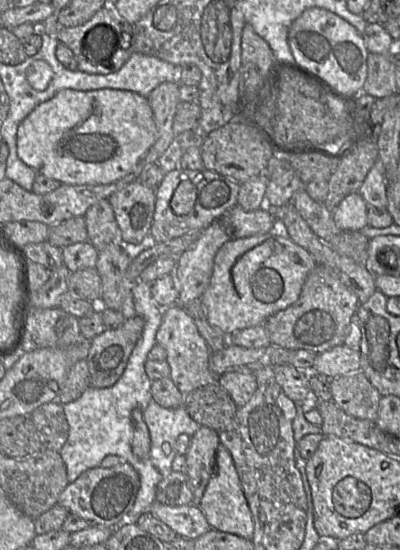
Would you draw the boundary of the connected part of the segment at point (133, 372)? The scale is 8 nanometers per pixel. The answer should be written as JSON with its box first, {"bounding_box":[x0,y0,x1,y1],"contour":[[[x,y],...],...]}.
{"bounding_box":[59,281,163,525],"contour":[[[136,281],[132,288],[136,315],[144,319],[144,329],[141,337],[131,353],[126,368],[121,377],[110,387],[88,387],[76,400],[63,405],[63,410],[69,424],[69,436],[59,451],[63,459],[69,483],[74,482],[84,471],[100,467],[101,461],[107,455],[113,454],[130,463],[140,477],[139,490],[132,509],[123,518],[120,525],[135,523],[156,501],[156,488],[163,479],[162,474],[149,458],[141,459],[132,451],[132,421],[133,409],[140,408],[143,412],[150,401],[151,379],[145,372],[145,362],[156,342],[156,333],[162,322],[163,309],[151,295],[151,283]]]}

